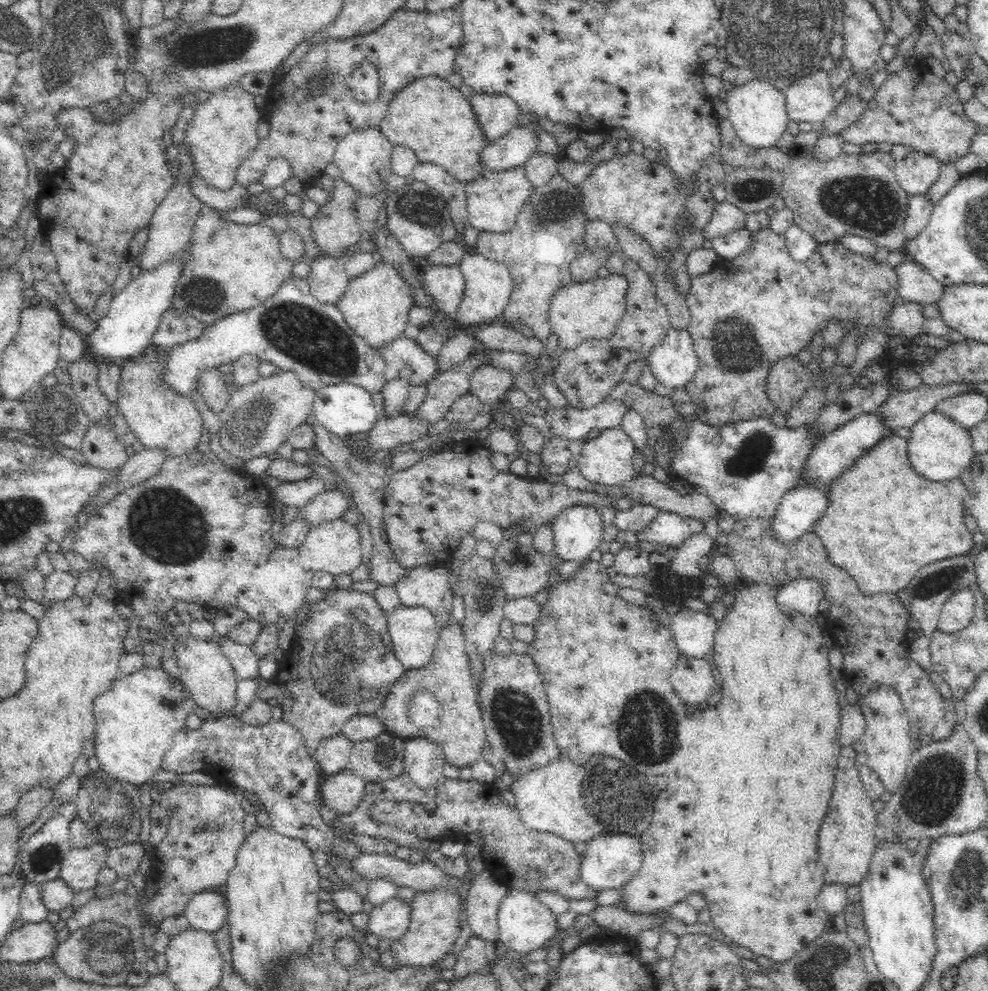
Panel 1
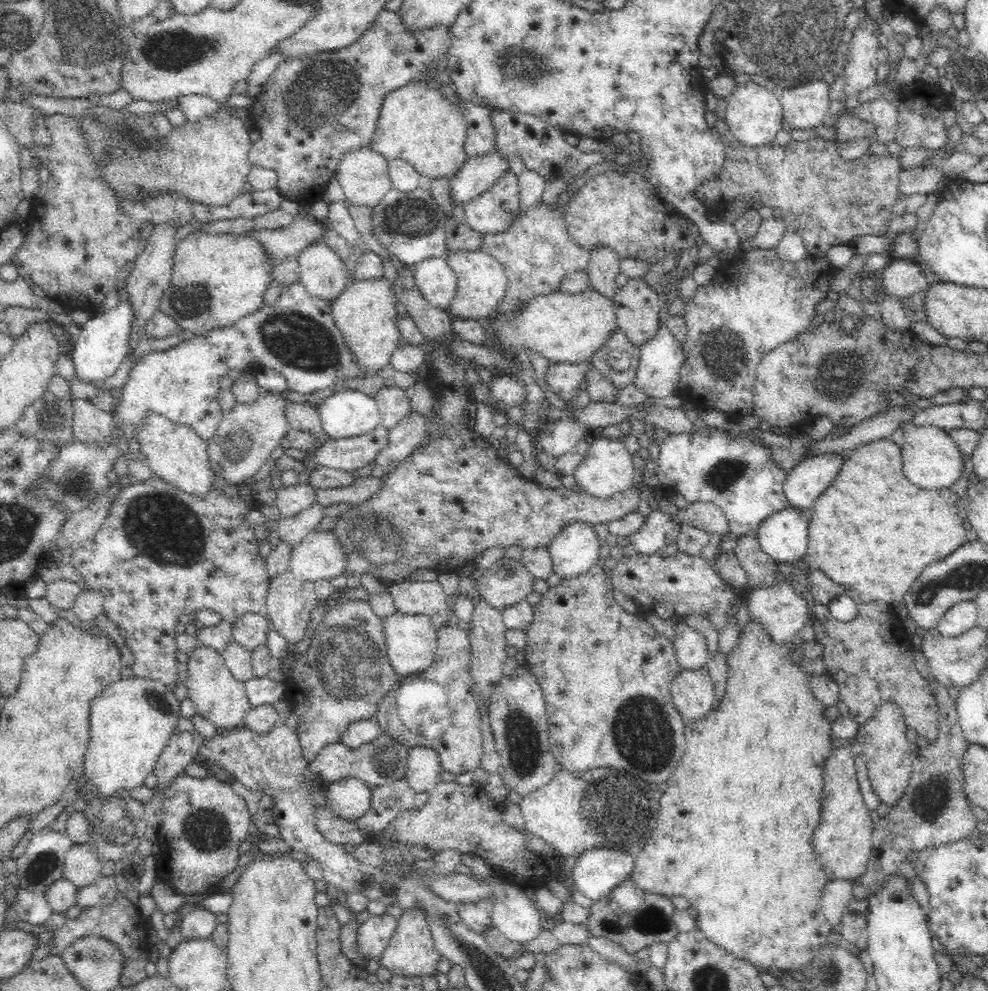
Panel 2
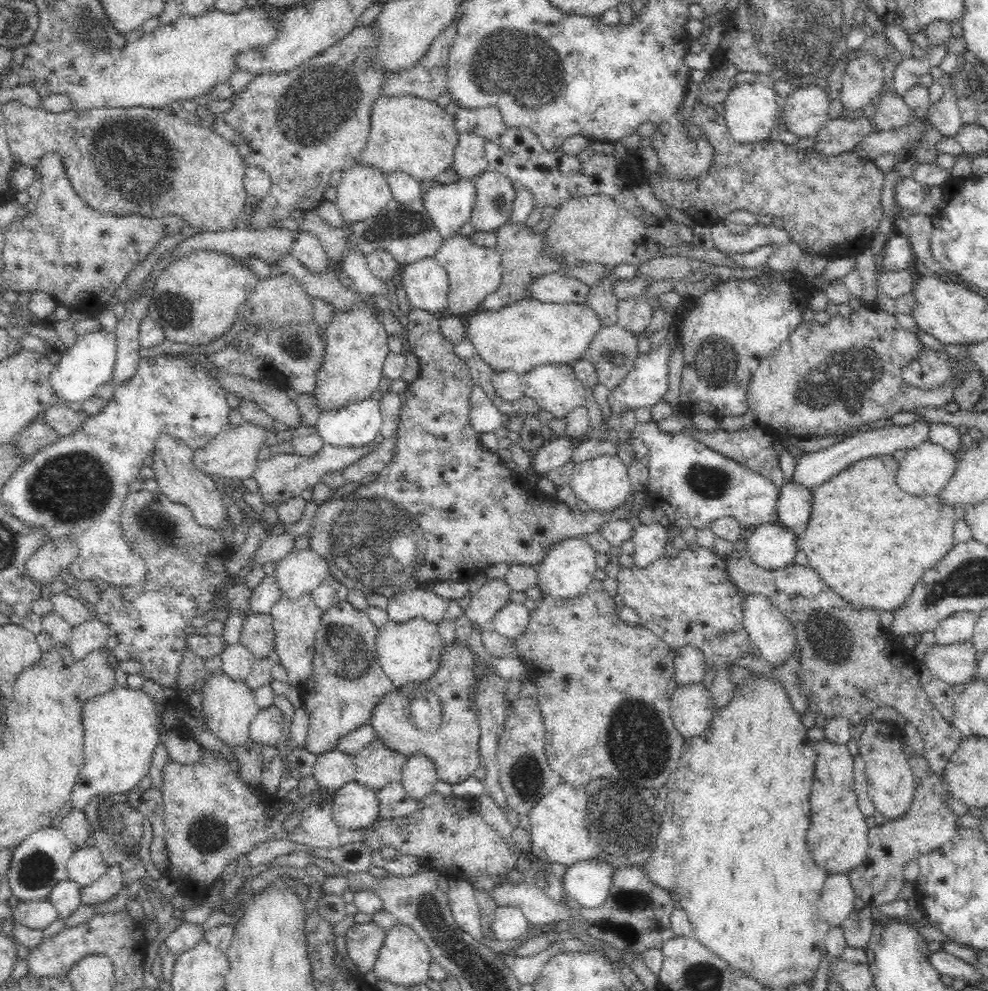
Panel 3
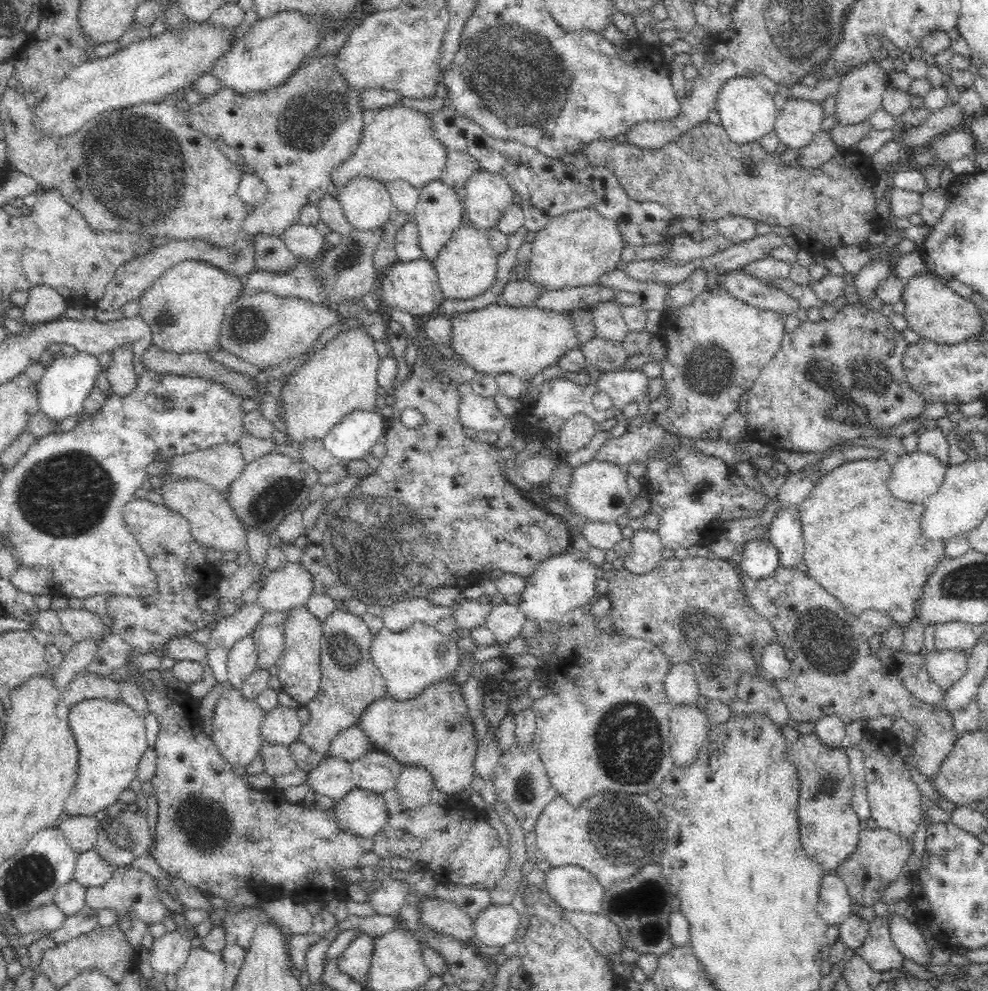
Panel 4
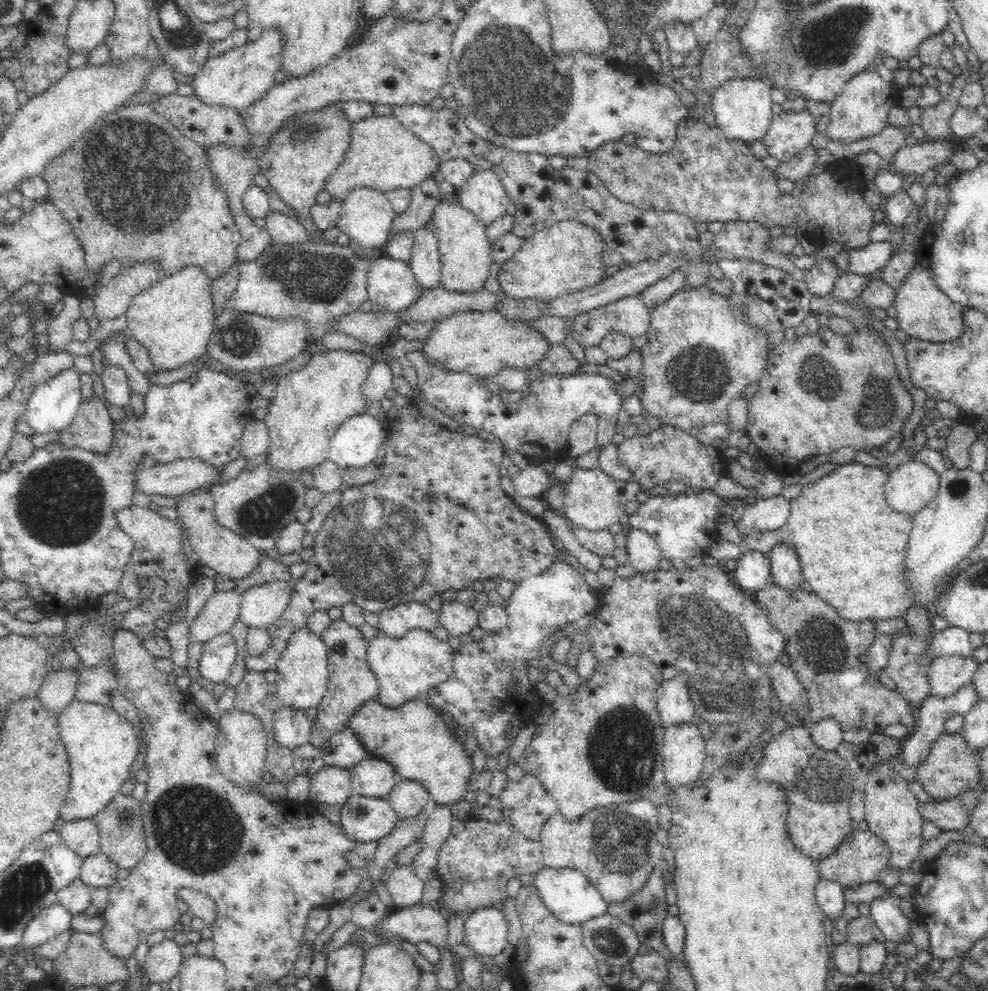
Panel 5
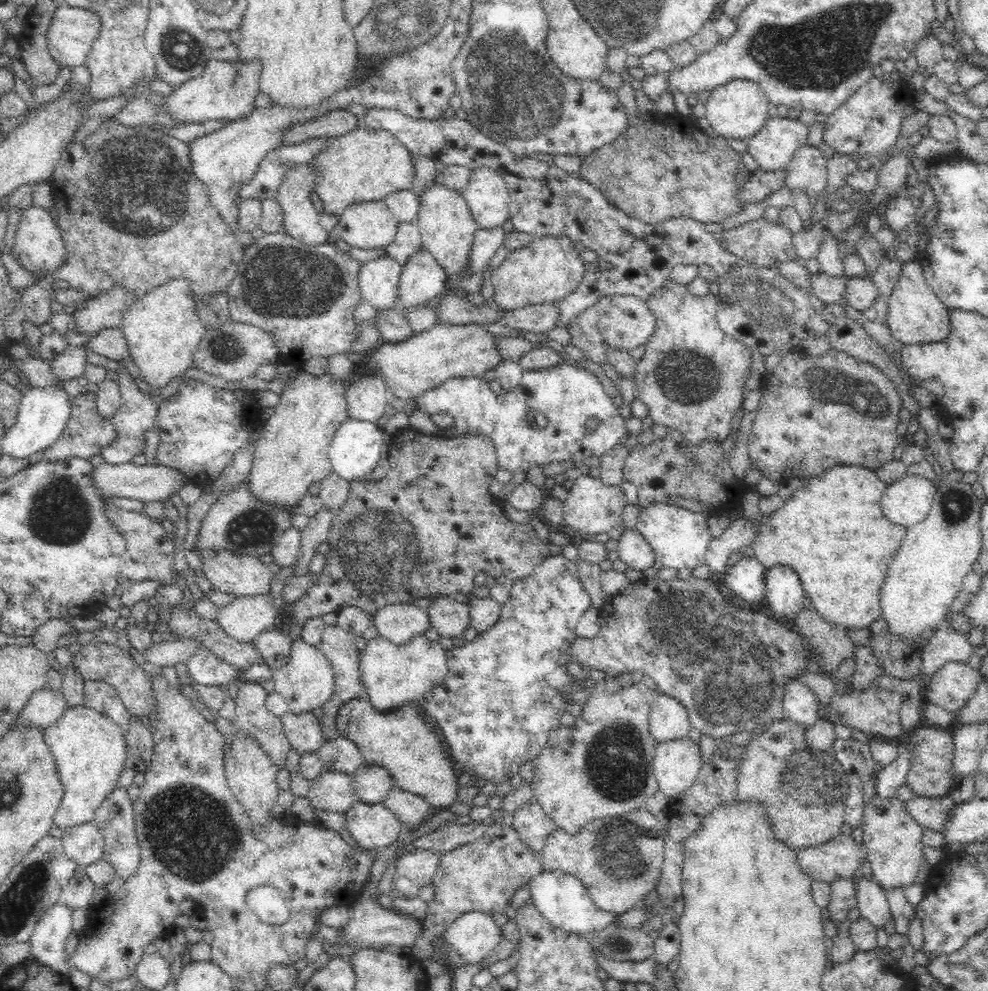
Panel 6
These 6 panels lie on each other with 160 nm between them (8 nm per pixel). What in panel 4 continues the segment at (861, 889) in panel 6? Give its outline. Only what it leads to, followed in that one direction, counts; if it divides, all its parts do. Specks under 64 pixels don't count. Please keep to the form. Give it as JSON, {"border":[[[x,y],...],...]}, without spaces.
{"border":[[[892,916],[888,919],[888,927],[891,932],[890,937],[902,957],[921,965],[930,962],[930,952],[933,948],[928,946],[926,938],[922,936],[923,931],[917,927],[916,920],[909,921],[900,916]]]}

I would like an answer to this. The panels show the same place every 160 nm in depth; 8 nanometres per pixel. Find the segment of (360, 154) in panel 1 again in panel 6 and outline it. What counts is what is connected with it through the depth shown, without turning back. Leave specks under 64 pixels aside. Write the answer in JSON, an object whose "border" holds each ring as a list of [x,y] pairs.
{"border":[[[384,200],[352,204],[339,216],[332,237],[340,238],[351,247],[381,249],[396,236],[399,222]]]}

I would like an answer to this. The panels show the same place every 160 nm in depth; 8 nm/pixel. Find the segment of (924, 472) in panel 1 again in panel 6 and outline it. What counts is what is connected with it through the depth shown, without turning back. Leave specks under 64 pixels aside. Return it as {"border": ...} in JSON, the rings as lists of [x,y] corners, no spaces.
{"border":[[[907,475],[896,483],[887,485],[882,495],[882,512],[892,524],[906,528],[922,522],[934,502],[937,482],[921,475]]]}

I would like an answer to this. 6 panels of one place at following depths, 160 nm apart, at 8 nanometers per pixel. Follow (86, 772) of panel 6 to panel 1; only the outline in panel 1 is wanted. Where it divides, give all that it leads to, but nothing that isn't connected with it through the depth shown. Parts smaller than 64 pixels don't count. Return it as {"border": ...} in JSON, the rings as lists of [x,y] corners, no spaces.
{"border":[[[142,667],[139,672],[118,677],[112,688],[97,696],[93,702],[95,734],[92,736],[99,768],[115,779],[142,785],[151,783],[152,776],[161,768],[167,750],[170,750],[177,732],[186,727],[186,718],[197,704],[180,681],[173,679],[165,669]]]}

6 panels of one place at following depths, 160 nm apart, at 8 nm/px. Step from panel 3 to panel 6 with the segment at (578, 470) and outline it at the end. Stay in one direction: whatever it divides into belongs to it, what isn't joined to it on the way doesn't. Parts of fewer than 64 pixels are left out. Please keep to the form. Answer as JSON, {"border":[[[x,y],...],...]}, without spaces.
{"border":[[[580,475],[567,493],[563,502],[563,524],[585,537],[604,538],[606,534],[621,522],[624,507],[628,504],[620,486],[610,486],[600,478]]]}

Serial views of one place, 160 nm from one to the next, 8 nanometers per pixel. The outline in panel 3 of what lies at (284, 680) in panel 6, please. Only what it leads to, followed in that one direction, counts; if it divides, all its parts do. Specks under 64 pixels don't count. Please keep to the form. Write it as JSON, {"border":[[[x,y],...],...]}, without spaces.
{"border":[[[309,593],[296,600],[282,595],[280,600],[272,606],[270,614],[272,615],[272,626],[275,632],[275,650],[280,658],[280,664],[286,668],[288,673],[287,683],[298,688],[304,685],[312,675],[315,639],[323,613],[315,605],[314,599]]]}

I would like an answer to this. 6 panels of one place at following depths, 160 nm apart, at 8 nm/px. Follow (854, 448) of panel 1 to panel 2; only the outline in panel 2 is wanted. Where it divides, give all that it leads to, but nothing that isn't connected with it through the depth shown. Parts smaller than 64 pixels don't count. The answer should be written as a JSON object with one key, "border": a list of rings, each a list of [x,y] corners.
{"border":[[[842,452],[813,455],[788,471],[783,491],[789,506],[800,512],[811,510],[816,498],[832,484],[848,455]]]}

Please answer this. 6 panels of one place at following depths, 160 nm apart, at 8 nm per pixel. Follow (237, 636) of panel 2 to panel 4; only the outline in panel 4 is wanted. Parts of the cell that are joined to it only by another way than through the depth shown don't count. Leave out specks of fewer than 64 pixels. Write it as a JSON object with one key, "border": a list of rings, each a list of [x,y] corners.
{"border":[[[288,611],[268,612],[262,615],[258,626],[252,630],[254,644],[258,653],[257,665],[260,668],[272,668],[284,650],[284,624],[288,620]]]}

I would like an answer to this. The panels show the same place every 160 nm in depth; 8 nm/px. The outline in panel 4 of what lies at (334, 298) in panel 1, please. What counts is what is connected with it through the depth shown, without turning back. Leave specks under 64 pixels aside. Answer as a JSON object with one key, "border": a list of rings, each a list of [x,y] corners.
{"border":[[[299,222],[289,226],[280,237],[292,254],[303,259],[315,259],[327,248],[325,238],[315,226],[304,226]]]}

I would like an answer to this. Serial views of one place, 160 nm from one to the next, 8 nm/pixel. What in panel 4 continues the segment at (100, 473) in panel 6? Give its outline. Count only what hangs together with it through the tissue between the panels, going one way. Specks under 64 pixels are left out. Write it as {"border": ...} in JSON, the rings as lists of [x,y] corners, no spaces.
{"border":[[[225,443],[213,448],[176,456],[165,465],[166,468],[170,468],[170,477],[174,481],[178,481],[179,479],[202,480],[212,488],[223,492],[227,490],[230,483],[240,477],[246,466],[240,446],[236,443]]]}

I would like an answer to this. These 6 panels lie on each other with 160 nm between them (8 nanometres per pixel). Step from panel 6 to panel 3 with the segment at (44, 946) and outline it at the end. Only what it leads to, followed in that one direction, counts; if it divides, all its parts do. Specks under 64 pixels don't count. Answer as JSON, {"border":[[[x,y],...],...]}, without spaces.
{"border":[[[48,899],[20,901],[13,912],[15,923],[32,930],[43,931],[59,918],[56,908]]]}

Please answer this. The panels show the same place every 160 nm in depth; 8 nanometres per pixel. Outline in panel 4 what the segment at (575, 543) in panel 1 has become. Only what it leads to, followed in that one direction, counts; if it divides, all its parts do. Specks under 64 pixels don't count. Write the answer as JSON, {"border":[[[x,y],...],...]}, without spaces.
{"border":[[[574,548],[568,550],[542,560],[536,570],[527,577],[526,586],[519,594],[521,596],[519,607],[528,620],[534,620],[535,624],[558,620],[560,616],[584,604],[590,604],[597,594],[594,585],[597,579],[597,567],[586,557],[586,554],[576,552]]]}

